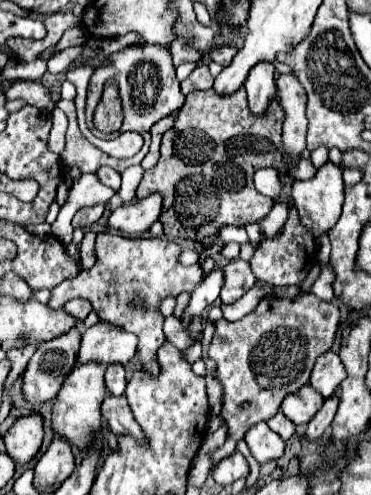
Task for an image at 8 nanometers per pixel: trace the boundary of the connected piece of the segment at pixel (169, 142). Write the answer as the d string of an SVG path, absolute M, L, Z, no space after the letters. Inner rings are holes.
M244 87L226 97L216 95L212 89L188 93L184 107L176 115L174 129L166 131L162 137L160 161L144 173L142 183L136 189L136 197L142 199L148 193L158 191L164 197L160 215L164 233L198 243L208 243L222 225L244 227L248 223L262 221L274 201L270 203L266 197L266 203L258 203L258 197L262 199L262 195L256 193L256 203L252 203L252 175L260 167L286 165L282 121L284 111L276 99L270 101L264 115L250 113ZM244 135L264 139L234 139Z

